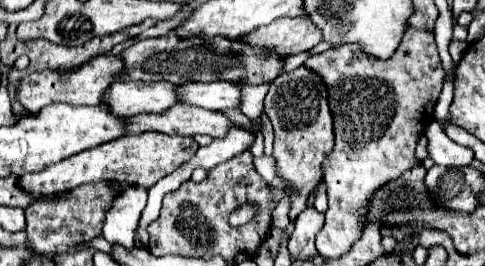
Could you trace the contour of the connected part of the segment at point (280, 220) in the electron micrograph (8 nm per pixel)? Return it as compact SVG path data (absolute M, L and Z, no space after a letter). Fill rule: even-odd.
M283 197L279 203L277 203L277 209L273 211L273 225L275 227L281 227L285 229L291 219L289 219L289 209L291 209L291 199L289 197Z

